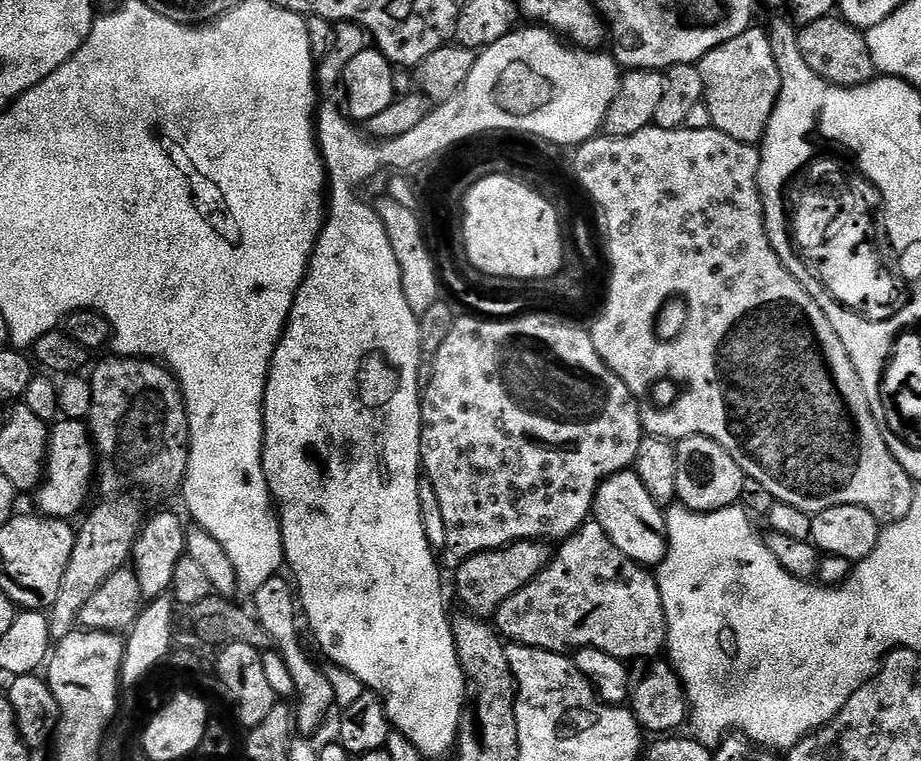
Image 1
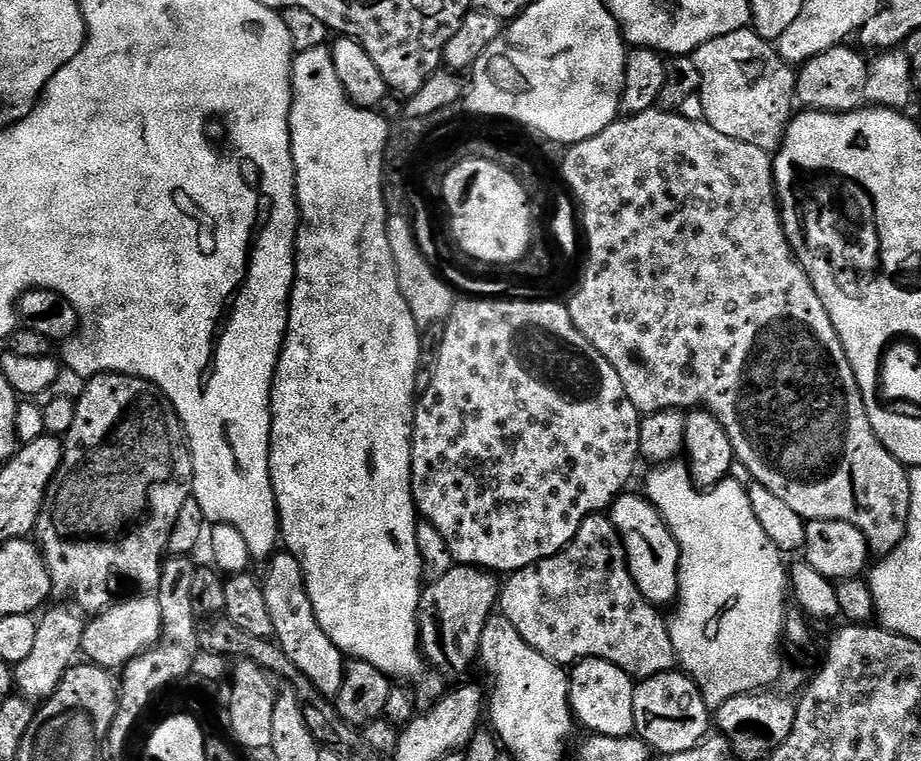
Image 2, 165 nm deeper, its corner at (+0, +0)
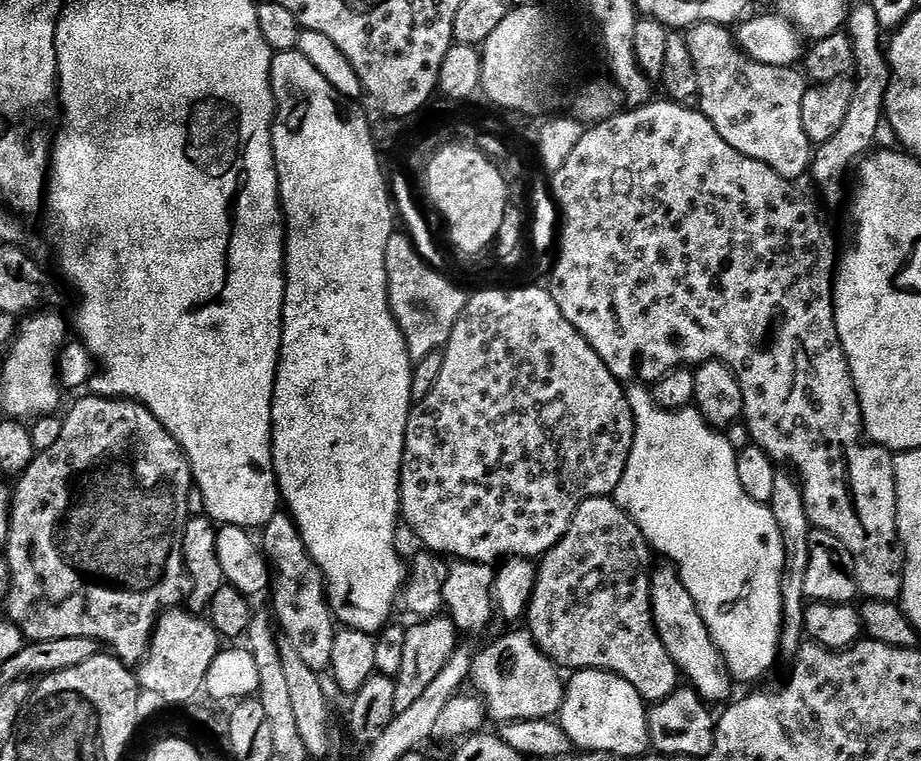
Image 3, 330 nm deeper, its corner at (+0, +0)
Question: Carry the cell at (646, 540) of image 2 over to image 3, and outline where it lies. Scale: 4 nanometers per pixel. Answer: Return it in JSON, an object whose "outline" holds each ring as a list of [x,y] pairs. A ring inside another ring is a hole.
{"outline":[[[657,567],[652,574],[652,613],[654,626],[662,638],[662,646],[666,646],[670,658],[682,673],[683,679],[695,688],[701,698],[706,702],[724,699],[727,701],[729,699],[727,696],[731,694],[734,687],[734,681],[728,674],[722,654],[712,641],[706,622],[694,598],[690,598],[690,590],[686,590],[680,573],[675,567],[667,567]]]}

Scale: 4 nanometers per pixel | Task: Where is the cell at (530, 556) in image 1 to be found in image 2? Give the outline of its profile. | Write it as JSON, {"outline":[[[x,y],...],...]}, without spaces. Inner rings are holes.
{"outline":[[[454,566],[438,582],[420,593],[420,651],[440,672],[464,672],[480,655],[480,639],[486,622],[497,611],[501,585],[487,570]]]}

